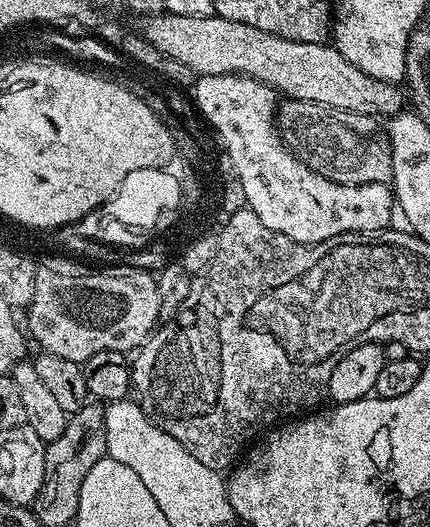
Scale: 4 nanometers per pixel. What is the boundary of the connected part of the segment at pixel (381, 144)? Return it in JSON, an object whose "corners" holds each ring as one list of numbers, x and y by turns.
{"corners":[[286,98,277,108,275,122,281,142,289,152,298,156,303,165,331,181,361,187,365,183,388,184,393,178,389,136,374,116,356,115,302,99]]}

